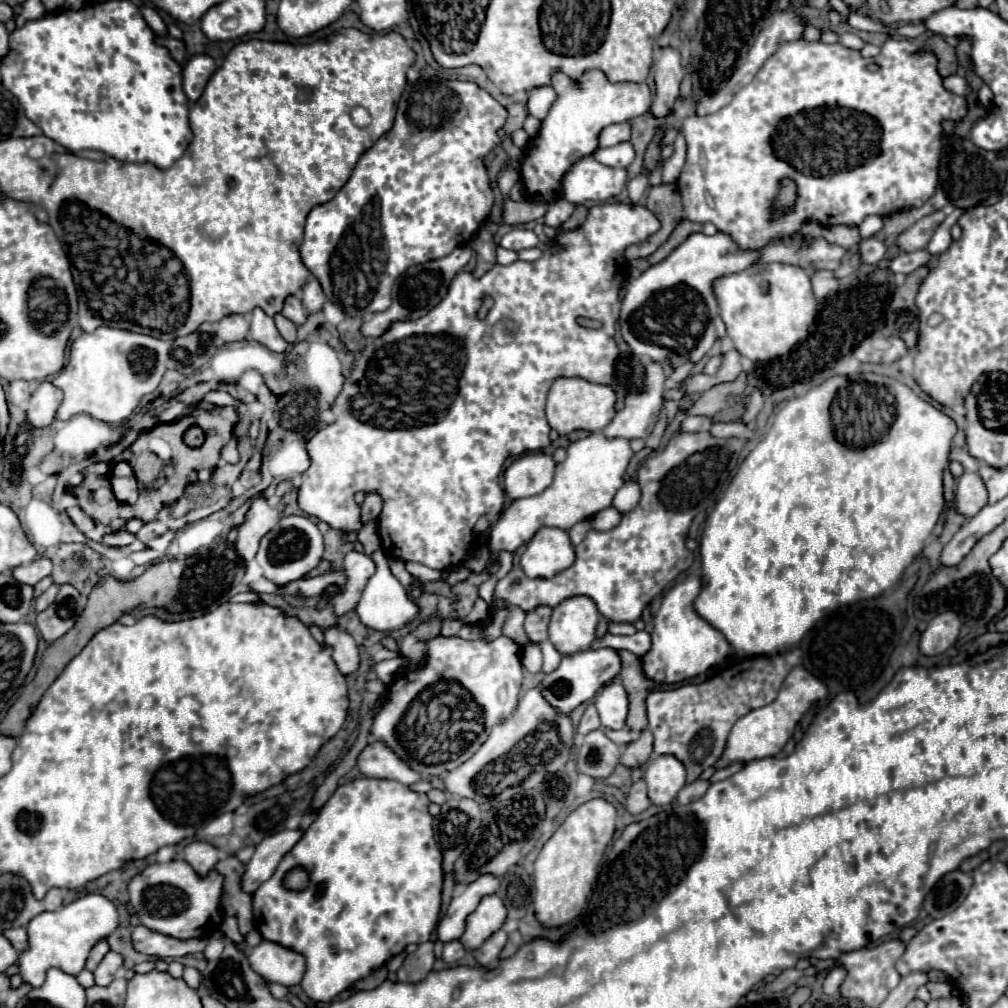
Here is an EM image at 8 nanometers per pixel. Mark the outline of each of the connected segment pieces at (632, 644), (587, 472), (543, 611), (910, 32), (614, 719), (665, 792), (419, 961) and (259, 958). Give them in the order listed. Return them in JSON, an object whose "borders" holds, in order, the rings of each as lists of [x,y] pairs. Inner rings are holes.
{"borders":[[[[635,632],[633,636],[613,636],[613,634],[605,634],[601,640],[595,640],[591,644],[591,650],[597,648],[615,648],[615,650],[629,650],[637,656],[645,656],[647,654],[647,644],[651,644],[651,638],[647,632]]],[[[601,432],[589,434],[567,446],[567,458],[557,464],[555,478],[551,486],[531,498],[513,500],[501,518],[493,524],[489,532],[489,552],[497,556],[499,552],[515,552],[519,546],[529,542],[541,526],[557,526],[569,530],[573,524],[595,516],[599,510],[609,508],[615,492],[623,486],[623,474],[633,452],[629,440],[625,438],[605,438]]],[[[537,606],[537,608],[533,608],[533,610],[527,612],[525,632],[527,632],[529,640],[533,640],[537,644],[543,642],[543,640],[547,640],[549,618],[551,618],[551,608],[549,606]]],[[[901,24],[901,26],[897,26],[895,32],[903,38],[915,38],[925,32],[925,26],[923,24]]],[[[609,682],[601,688],[595,698],[595,706],[599,710],[601,726],[621,730],[625,728],[627,718],[627,692],[621,682]]],[[[671,754],[651,756],[643,778],[647,782],[651,802],[655,806],[665,806],[671,804],[677,792],[685,786],[685,766]]],[[[433,942],[419,944],[419,948],[413,954],[409,954],[403,966],[397,970],[397,978],[401,982],[419,982],[421,978],[425,978],[425,974],[431,972],[433,962],[435,962]]],[[[261,940],[261,944],[251,948],[247,958],[257,974],[261,974],[269,982],[277,982],[283,986],[299,984],[305,974],[303,954],[277,942]]]]}

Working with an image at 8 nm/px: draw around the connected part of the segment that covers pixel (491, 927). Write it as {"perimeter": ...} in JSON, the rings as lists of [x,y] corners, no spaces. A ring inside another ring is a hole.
{"perimeter":[[[497,894],[485,896],[479,906],[467,916],[465,920],[465,932],[459,938],[459,942],[465,946],[465,950],[479,948],[493,932],[497,932],[507,918],[507,910]]]}

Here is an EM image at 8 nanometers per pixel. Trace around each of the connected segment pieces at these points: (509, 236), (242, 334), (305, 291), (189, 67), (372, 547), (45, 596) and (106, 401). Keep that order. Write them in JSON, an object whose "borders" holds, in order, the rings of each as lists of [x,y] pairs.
{"borders":[[[[515,226],[511,232],[507,232],[503,238],[501,238],[501,246],[503,248],[509,248],[509,250],[525,250],[525,248],[533,248],[537,246],[537,236],[533,230],[527,230],[527,228],[521,228],[521,226]]],[[[229,314],[219,320],[217,336],[225,342],[239,342],[245,340],[249,334],[249,318],[243,314]]],[[[311,278],[303,288],[301,288],[301,300],[309,312],[319,312],[325,302],[325,294],[321,290],[321,284]]],[[[195,54],[187,60],[183,68],[183,90],[191,102],[195,102],[203,94],[205,84],[213,76],[213,72],[215,62],[207,54]]],[[[369,522],[369,526],[363,526],[359,532],[357,532],[357,540],[363,544],[363,550],[367,554],[375,552],[379,548],[379,536],[377,536],[377,522]]],[[[51,584],[51,586],[49,586],[49,588],[35,600],[35,610],[41,612],[41,610],[45,610],[49,604],[53,604],[57,592],[59,592],[59,586],[57,586],[57,584]]],[[[99,326],[89,334],[83,332],[71,344],[67,366],[51,378],[51,382],[63,390],[57,418],[69,420],[79,412],[85,412],[109,424],[121,424],[133,414],[141,396],[159,386],[167,370],[167,360],[169,342],[165,340],[109,326]]]]}

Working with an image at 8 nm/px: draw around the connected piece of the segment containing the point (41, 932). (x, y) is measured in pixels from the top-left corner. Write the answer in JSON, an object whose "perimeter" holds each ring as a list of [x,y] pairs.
{"perimeter":[[[85,894],[73,900],[67,906],[61,906],[53,912],[41,912],[27,924],[29,934],[29,948],[21,952],[17,966],[23,982],[29,982],[33,988],[45,982],[45,974],[51,966],[65,970],[67,974],[77,976],[85,968],[85,960],[91,948],[113,934],[117,928],[117,908],[113,902],[101,894]]]}

